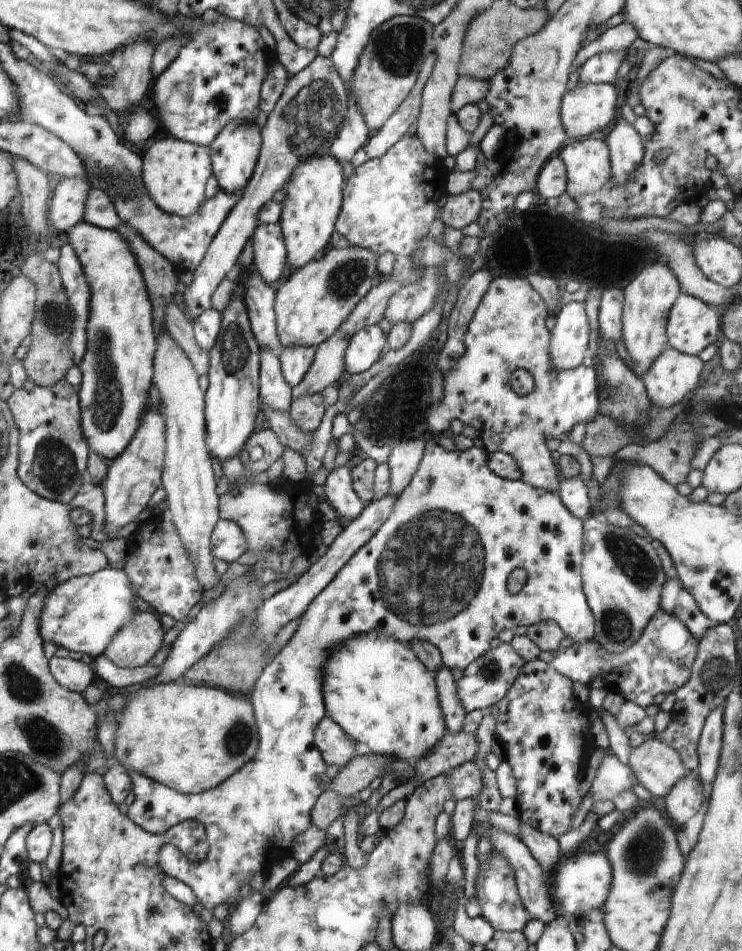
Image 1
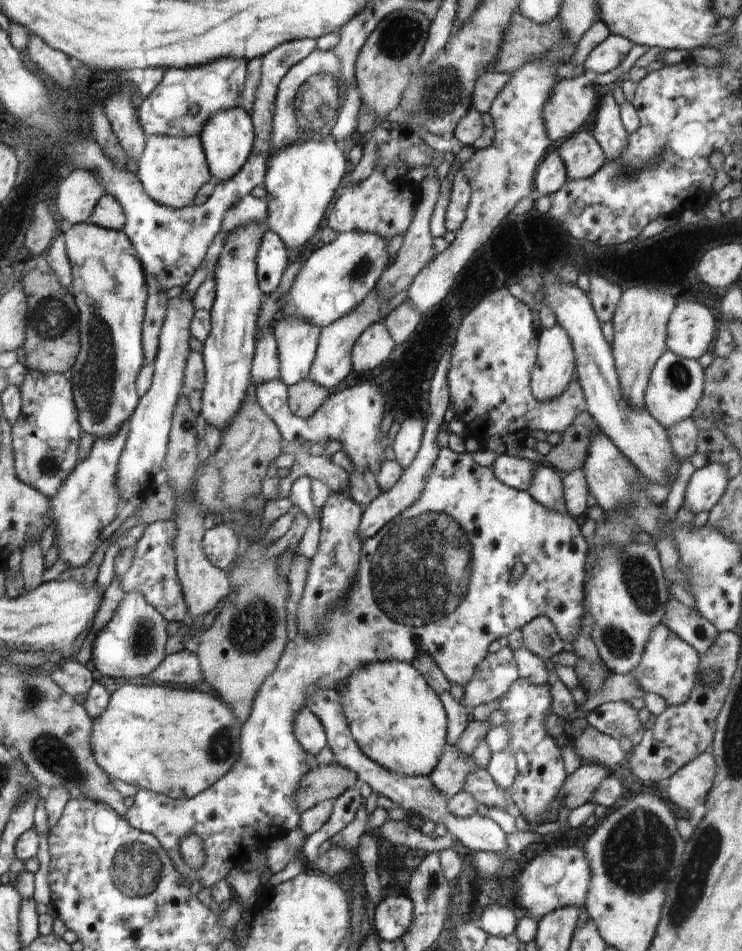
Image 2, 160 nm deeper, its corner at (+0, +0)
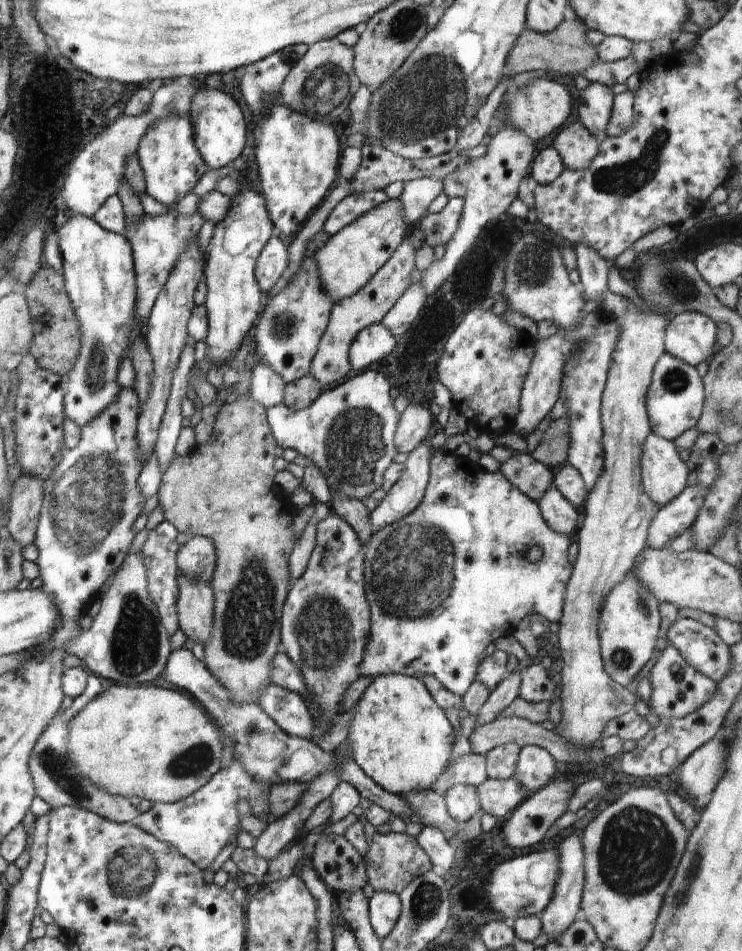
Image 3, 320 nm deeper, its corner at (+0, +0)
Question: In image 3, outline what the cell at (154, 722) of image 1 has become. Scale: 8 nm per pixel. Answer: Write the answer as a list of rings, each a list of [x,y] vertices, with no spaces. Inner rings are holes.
[[[115,684],[100,692],[94,700],[91,700],[71,717],[68,725],[69,731],[68,752],[69,758],[75,764],[75,767],[81,772],[81,775],[100,787],[102,790],[113,794],[114,796],[126,797],[132,796],[151,800],[153,803],[173,803],[182,799],[186,799],[188,795],[195,793],[200,787],[210,782],[211,778],[220,770],[220,758],[222,758],[222,748],[224,748],[224,740],[220,734],[219,726],[210,716],[206,716],[204,712],[198,712],[198,706],[188,700],[184,694],[176,692],[176,690],[168,690],[160,686],[142,686],[129,687],[128,685]]]

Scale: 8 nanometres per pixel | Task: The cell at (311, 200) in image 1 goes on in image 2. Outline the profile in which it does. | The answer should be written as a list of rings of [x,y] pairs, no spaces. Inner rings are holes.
[[[333,136],[318,140],[294,141],[276,149],[267,160],[267,174],[262,186],[266,189],[268,228],[275,232],[287,248],[302,248],[320,226],[328,204],[334,198],[346,174],[346,156],[336,146]]]

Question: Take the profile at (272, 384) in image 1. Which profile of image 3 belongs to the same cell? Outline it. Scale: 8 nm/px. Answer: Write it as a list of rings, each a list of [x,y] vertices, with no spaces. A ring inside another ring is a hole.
[[[374,368],[348,378],[346,382],[323,392],[306,410],[290,410],[283,402],[267,409],[267,421],[282,450],[292,448],[298,454],[310,458],[325,476],[331,494],[340,493],[345,497],[363,500],[383,486],[383,475],[394,458],[394,432],[398,430],[398,412],[390,400],[388,380]]]

